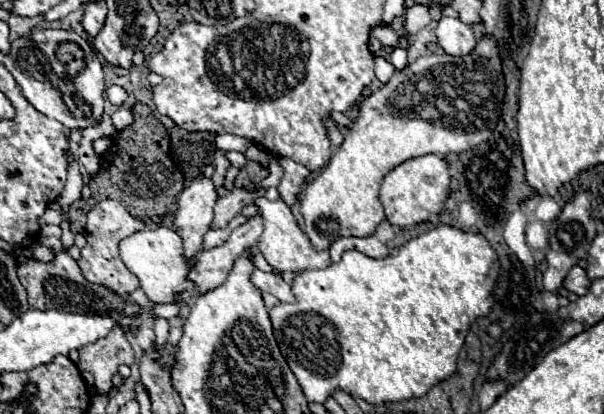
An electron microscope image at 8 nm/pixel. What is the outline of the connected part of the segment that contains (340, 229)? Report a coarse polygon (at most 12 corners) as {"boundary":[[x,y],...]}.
{"boundary":[[418,57],[364,105],[330,163],[300,195],[316,249],[370,237],[386,219],[380,181],[428,153],[462,153],[486,131],[392,119]]}

